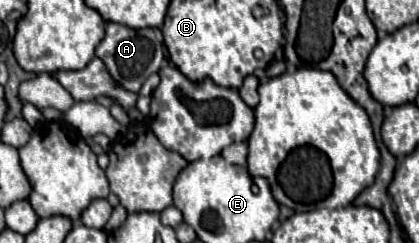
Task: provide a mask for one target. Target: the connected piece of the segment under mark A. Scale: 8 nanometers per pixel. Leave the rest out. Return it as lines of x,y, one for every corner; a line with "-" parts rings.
107,23
107,33
97,45
95,55
105,63
113,79
125,89
139,93
143,81
161,69
163,43
157,39
153,29
131,29
121,23

